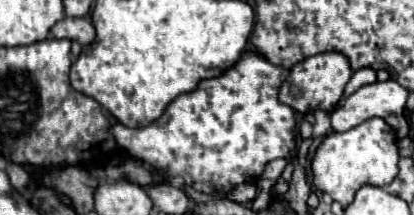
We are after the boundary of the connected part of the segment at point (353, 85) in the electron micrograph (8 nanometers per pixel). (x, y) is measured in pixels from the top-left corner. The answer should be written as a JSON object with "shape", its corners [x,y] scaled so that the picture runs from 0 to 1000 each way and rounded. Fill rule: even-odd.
{"shape":[[[882,312],[882,321],[867,321],[867,330],[857,330],[857,340],[853,340],[853,358],[843,367],[838,405],[833,405],[833,433],[829,433],[829,451],[843,451],[843,442],[848,442],[848,433],[857,433],[867,405],[877,405],[877,395],[891,395],[891,386],[901,386],[901,377],[906,377],[906,330],[901,330],[901,321]]]}

